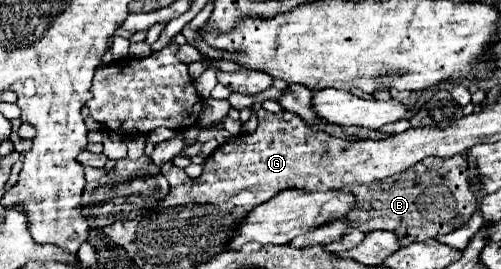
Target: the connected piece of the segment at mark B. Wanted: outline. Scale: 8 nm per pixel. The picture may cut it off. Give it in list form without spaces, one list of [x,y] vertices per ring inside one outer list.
[[[463,156],[425,158],[401,174],[369,184],[349,184],[341,188],[341,192],[349,192],[357,200],[355,208],[345,216],[349,226],[355,226],[363,234],[389,230],[399,238],[401,246],[449,234],[467,224],[477,210],[477,200],[469,190],[467,162]]]

